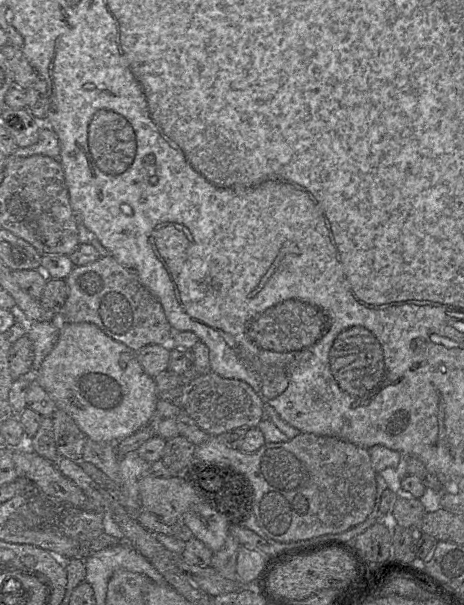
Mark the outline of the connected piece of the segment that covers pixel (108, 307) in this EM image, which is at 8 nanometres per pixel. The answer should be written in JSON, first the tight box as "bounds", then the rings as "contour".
{"bounds":[60,255,173,352],"contour":[[[111,255],[101,257],[97,261],[83,266],[74,266],[64,279],[68,287],[68,295],[60,318],[64,323],[92,323],[107,336],[121,342],[138,352],[147,345],[169,345],[173,330],[168,322],[160,302],[141,284],[137,274],[120,265]]]}

